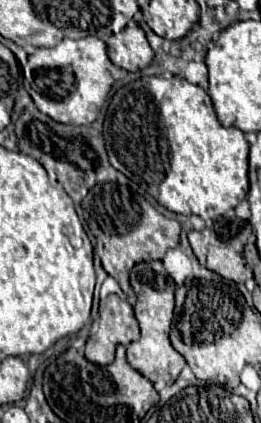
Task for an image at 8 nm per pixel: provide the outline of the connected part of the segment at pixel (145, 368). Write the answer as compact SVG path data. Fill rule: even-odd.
M147 261L147 263L137 263L131 269L131 287L139 297L135 305L135 317L141 327L141 339L127 347L127 361L151 383L163 379L167 385L171 385L179 377L185 365L183 355L179 355L169 341L169 327L173 321L173 305L175 305L173 301L175 285L159 261Z

